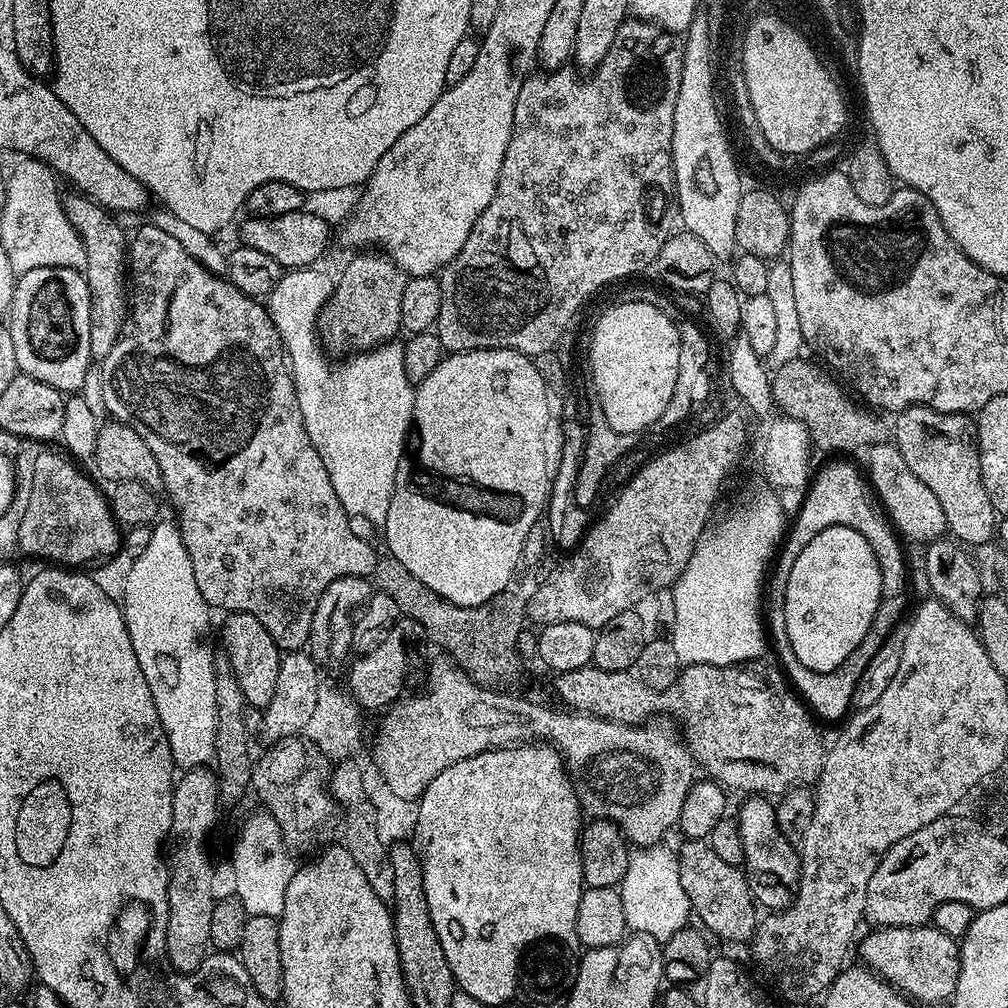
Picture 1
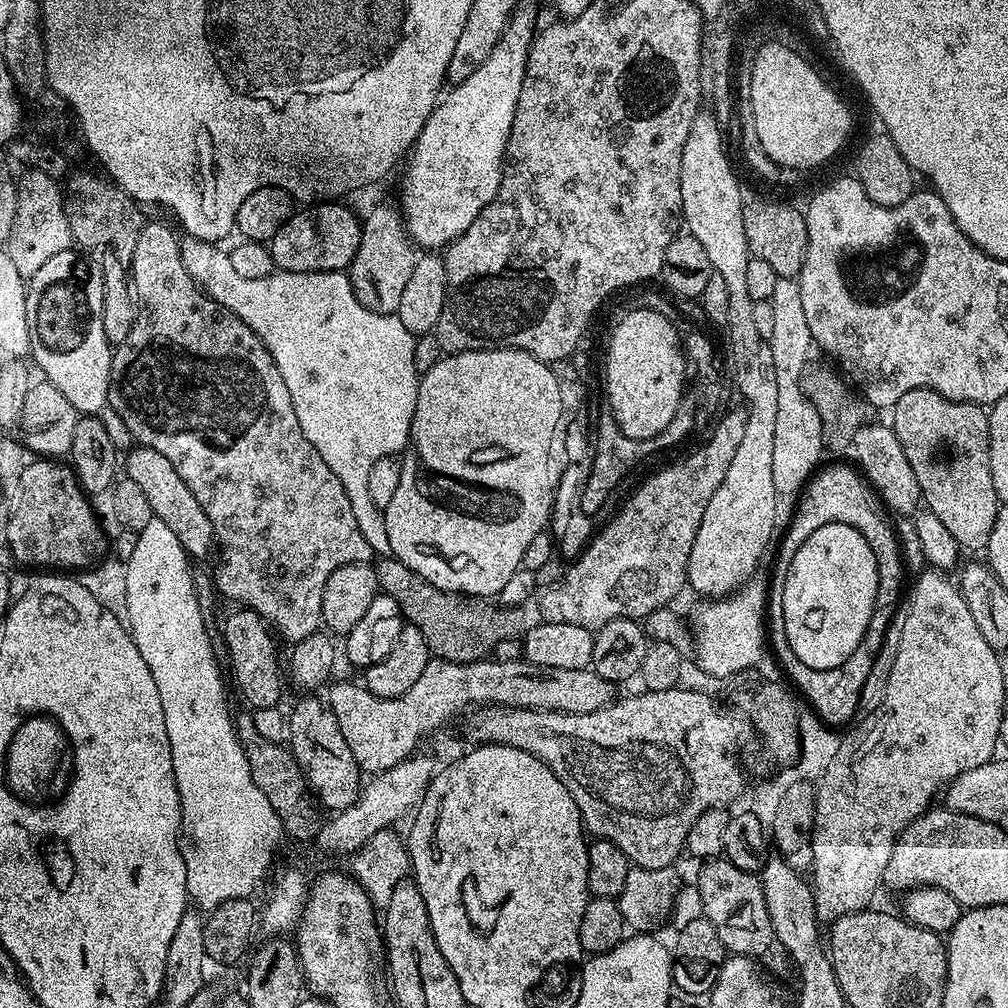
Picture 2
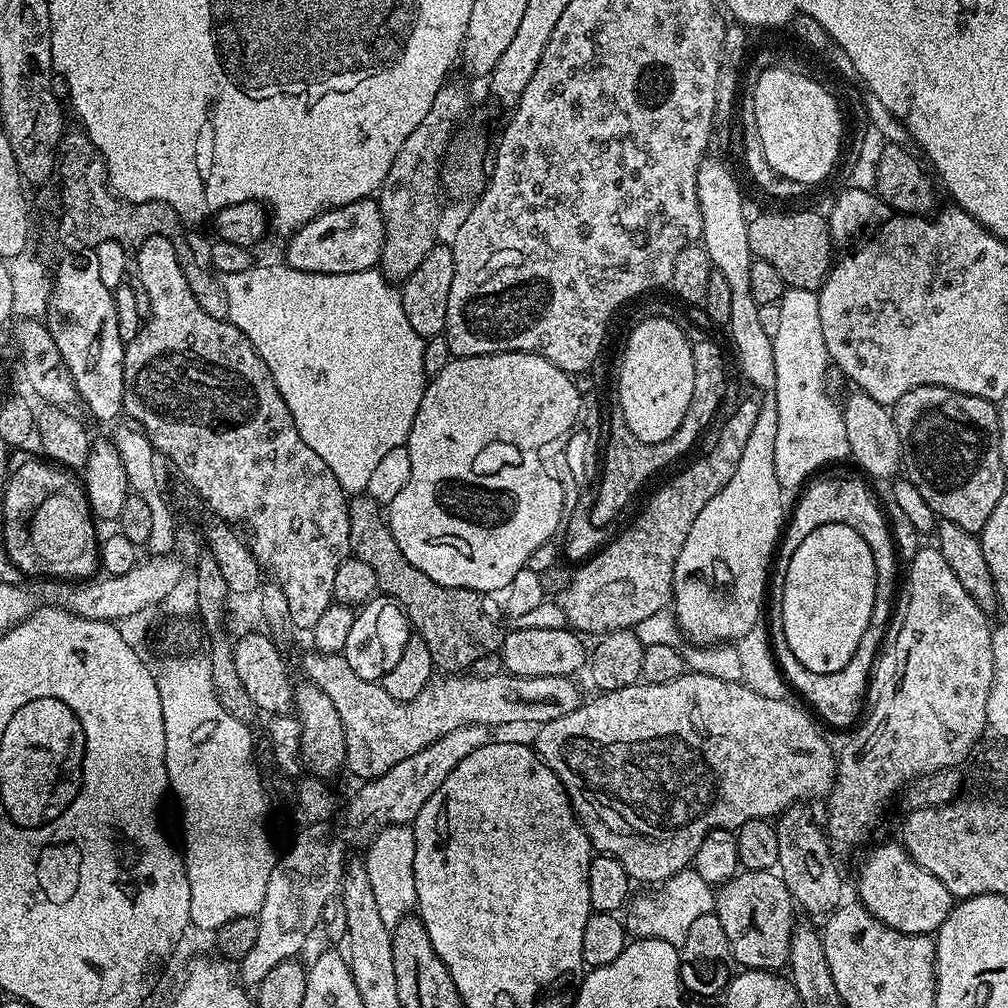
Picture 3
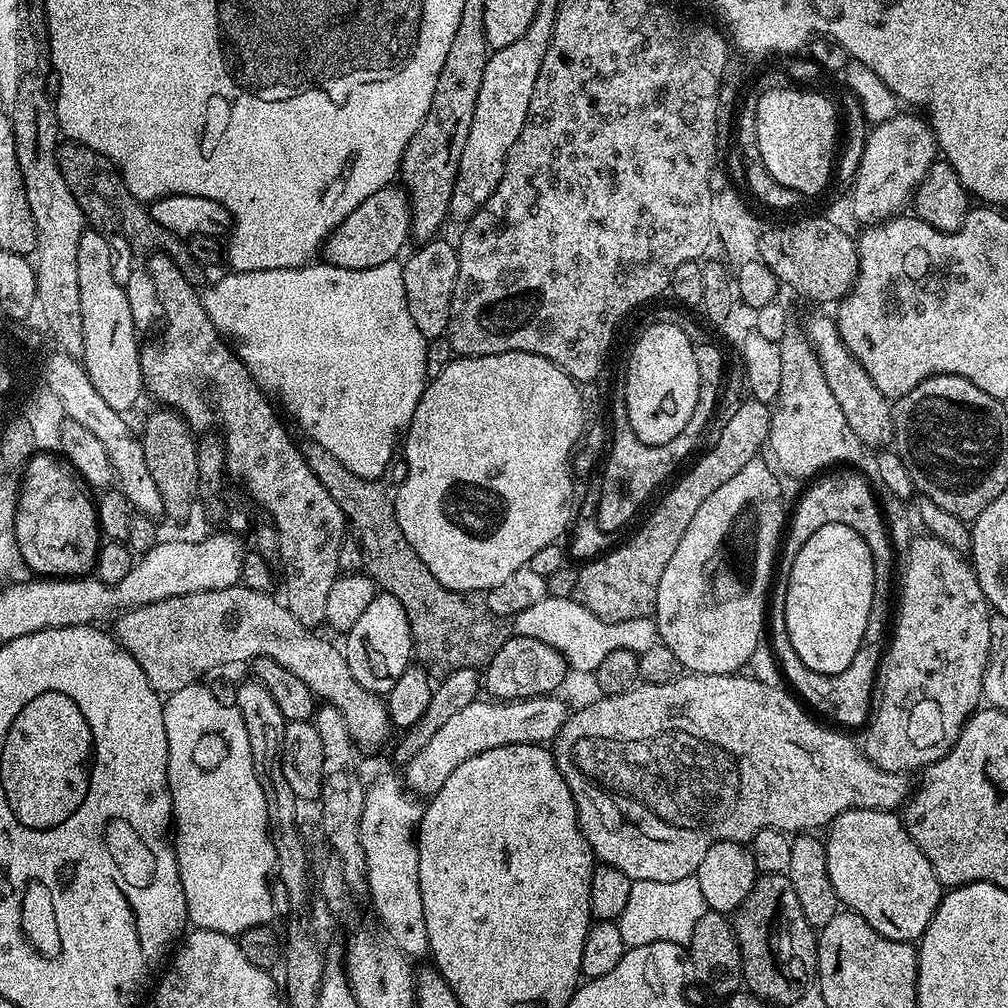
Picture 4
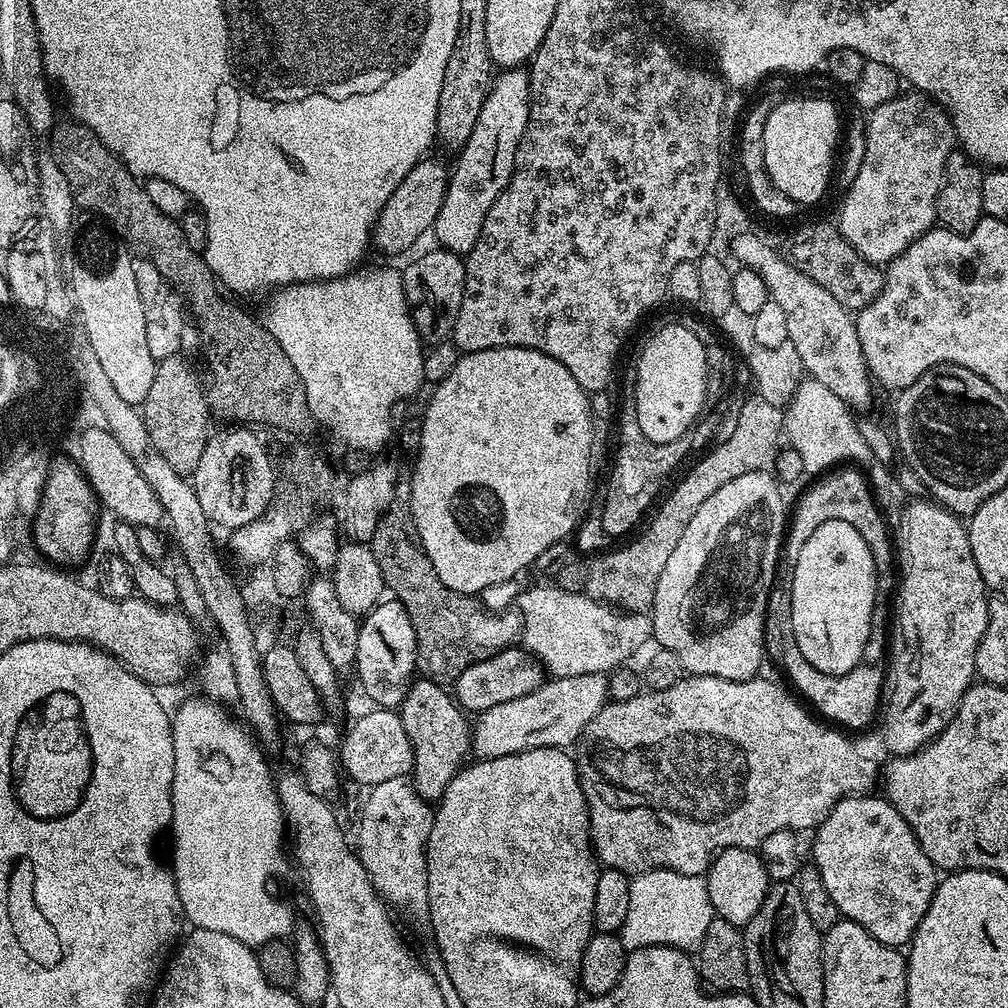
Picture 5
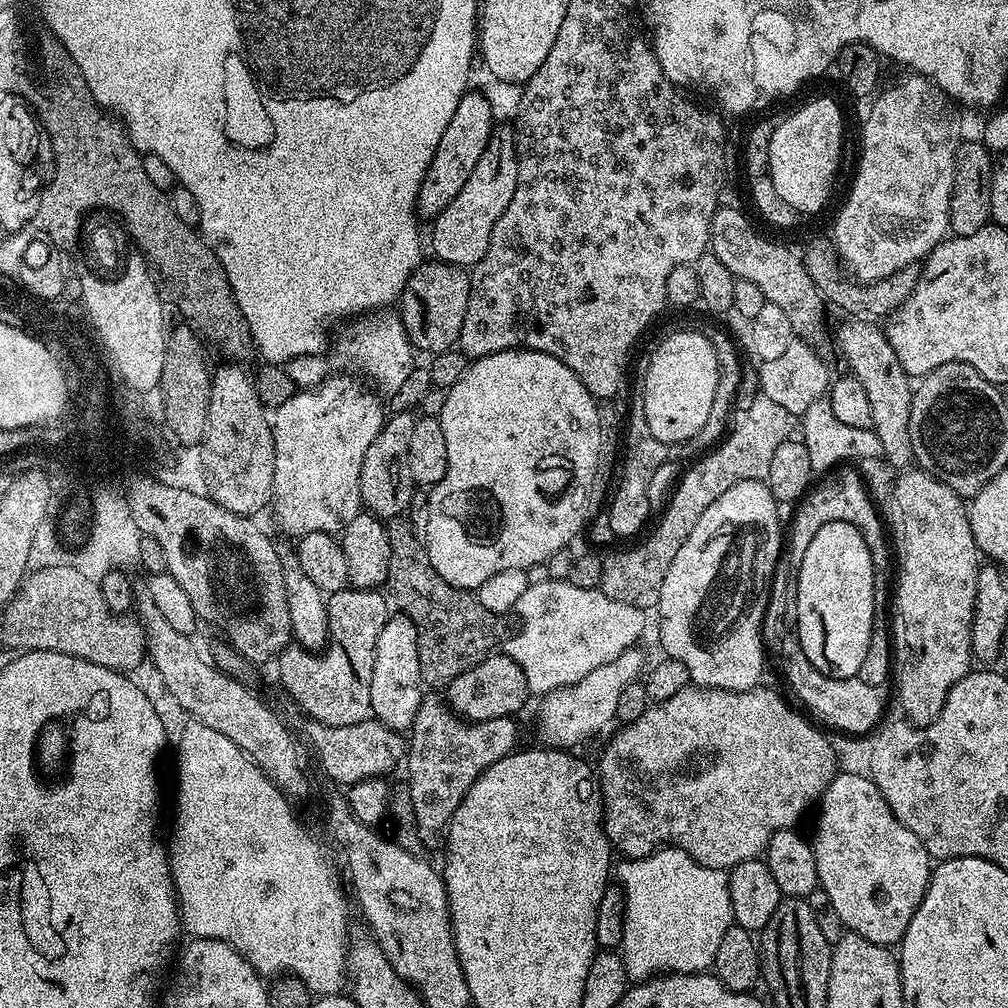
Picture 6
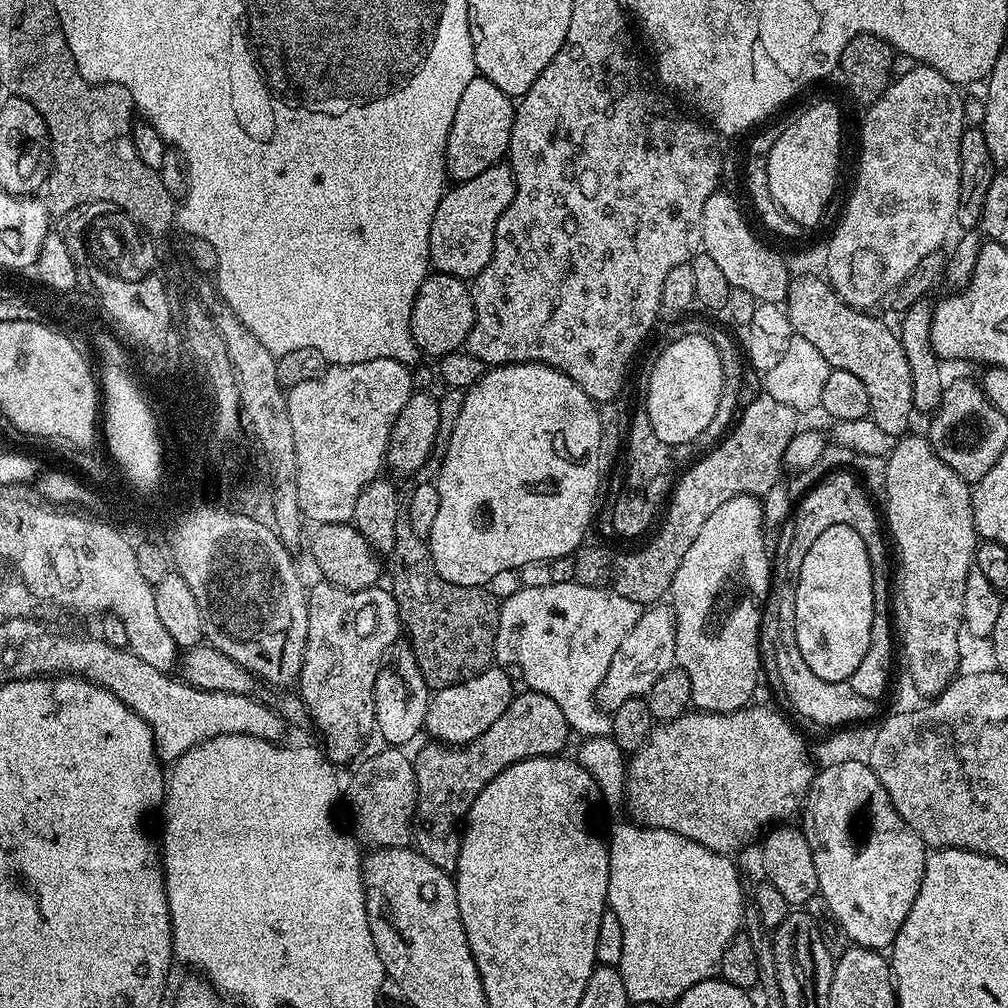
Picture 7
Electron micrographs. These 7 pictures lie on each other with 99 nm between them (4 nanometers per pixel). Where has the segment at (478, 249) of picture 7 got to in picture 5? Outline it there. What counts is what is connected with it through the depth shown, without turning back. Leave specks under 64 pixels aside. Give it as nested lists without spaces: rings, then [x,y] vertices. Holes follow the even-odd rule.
[[[518,67],[505,68],[493,79],[488,97],[484,99],[482,110],[478,113],[478,122],[474,122],[470,138],[466,138],[464,147],[459,149],[457,156],[460,157],[456,160],[456,168],[454,164],[451,169],[442,210],[438,210],[434,225],[435,243],[449,252],[466,254],[474,242],[478,242],[482,234],[482,222],[486,222],[490,206],[498,202],[498,194],[506,190],[514,174],[518,146],[522,142],[530,114],[528,103],[532,95],[528,77],[529,73],[523,67]]]

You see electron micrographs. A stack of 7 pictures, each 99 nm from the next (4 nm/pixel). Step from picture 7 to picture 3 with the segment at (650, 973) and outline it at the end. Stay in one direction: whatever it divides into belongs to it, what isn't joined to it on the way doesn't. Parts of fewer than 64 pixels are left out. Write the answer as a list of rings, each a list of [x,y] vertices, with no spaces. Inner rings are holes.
[[[695,870],[679,872],[677,876],[671,876],[655,890],[648,890],[645,896],[631,897],[627,905],[626,928],[633,937],[646,940],[661,940],[679,946],[686,942],[686,934],[690,931],[690,925],[702,914],[713,911],[714,888],[707,884]]]

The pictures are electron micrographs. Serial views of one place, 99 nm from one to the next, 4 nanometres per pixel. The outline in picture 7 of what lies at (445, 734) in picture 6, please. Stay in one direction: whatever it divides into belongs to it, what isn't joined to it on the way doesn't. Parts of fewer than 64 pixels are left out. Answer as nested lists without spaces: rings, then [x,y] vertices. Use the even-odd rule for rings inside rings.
[[[524,690],[524,693],[513,695],[508,709],[478,738],[474,738],[468,744],[459,746],[449,746],[439,742],[428,742],[428,745],[414,756],[416,766],[416,815],[412,818],[412,838],[411,843],[415,851],[420,852],[434,866],[438,866],[442,871],[449,874],[455,873],[458,854],[460,853],[460,837],[462,835],[462,825],[467,817],[470,806],[478,794],[506,766],[514,766],[514,762],[522,762],[526,758],[538,758],[539,756],[555,756],[565,751],[568,744],[570,729],[566,722],[566,714],[558,710],[558,702],[554,698],[546,698],[546,694]]]

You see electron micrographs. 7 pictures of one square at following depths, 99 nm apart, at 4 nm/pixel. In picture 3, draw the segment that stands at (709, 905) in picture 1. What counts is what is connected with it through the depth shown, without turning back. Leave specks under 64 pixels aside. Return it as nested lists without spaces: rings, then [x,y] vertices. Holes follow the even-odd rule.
[[[737,871],[714,896],[714,911],[730,942],[732,959],[741,969],[780,970],[788,963],[792,941],[794,901],[784,877],[775,871]]]

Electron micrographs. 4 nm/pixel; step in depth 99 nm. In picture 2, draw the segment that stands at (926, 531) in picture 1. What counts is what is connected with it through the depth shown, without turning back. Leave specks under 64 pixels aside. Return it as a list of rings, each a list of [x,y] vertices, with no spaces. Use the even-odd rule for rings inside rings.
[[[866,423],[862,426],[862,430],[858,430],[858,434],[854,434],[850,452],[856,455],[855,463],[858,465],[859,471],[875,488],[876,495],[883,500],[885,508],[901,517],[911,517],[922,504],[918,478],[914,478],[914,470],[910,470],[910,461],[906,458],[906,450],[902,450],[896,433],[887,423],[876,423]]]

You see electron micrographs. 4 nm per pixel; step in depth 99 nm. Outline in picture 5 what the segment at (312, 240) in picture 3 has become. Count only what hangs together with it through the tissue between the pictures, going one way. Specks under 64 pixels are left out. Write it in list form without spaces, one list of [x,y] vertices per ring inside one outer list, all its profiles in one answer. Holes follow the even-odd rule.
[[[425,158],[402,178],[402,182],[390,194],[386,206],[380,211],[374,229],[374,248],[385,252],[388,256],[396,256],[404,252],[424,231],[431,229],[438,218],[438,210],[442,210],[444,195],[448,189],[449,165],[440,160]]]

